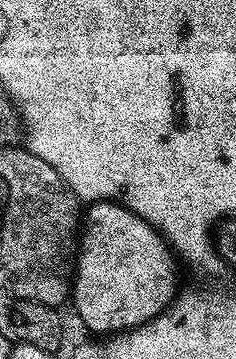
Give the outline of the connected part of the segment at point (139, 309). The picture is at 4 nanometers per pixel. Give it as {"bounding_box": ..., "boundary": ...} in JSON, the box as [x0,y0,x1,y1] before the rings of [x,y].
{"bounding_box":[72,202,179,336],"boundary":[[[91,202],[87,210],[72,283],[74,310],[94,336],[135,330],[168,309],[179,293],[179,259],[155,226],[119,202]]]}

